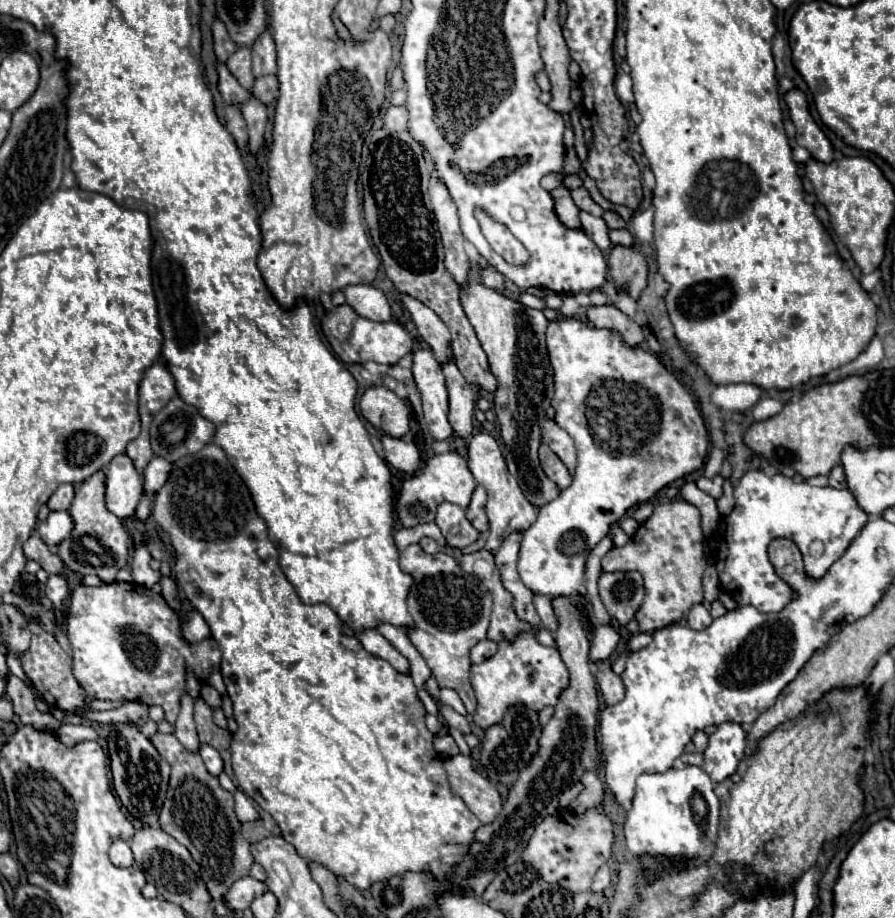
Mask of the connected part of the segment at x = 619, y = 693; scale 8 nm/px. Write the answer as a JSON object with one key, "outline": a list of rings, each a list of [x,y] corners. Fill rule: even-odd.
{"outline":[[[608,661],[596,663],[596,679],[606,705],[616,705],[624,699],[624,683],[616,673],[612,673],[612,667]]]}

